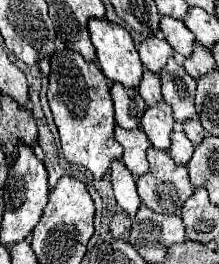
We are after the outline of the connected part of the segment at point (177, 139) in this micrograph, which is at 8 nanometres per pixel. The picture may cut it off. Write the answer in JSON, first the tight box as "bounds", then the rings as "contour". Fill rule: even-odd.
{"bounds":[168,124,194,164],"contour":[[[174,124],[174,128],[172,128],[172,148],[168,150],[170,158],[172,158],[176,164],[188,164],[192,152],[194,152],[194,146],[192,146],[192,142],[184,136],[182,126],[180,126],[180,124]]]}

